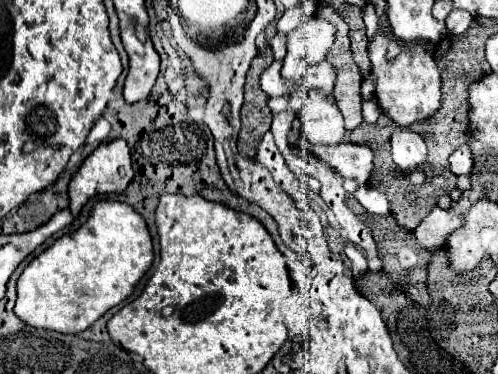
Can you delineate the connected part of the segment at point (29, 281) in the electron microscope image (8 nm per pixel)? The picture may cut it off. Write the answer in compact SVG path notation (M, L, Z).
M101 200L95 204L89 220L73 234L59 238L53 246L33 258L17 280L17 304L15 314L33 328L55 330L61 334L79 334L87 330L109 308L127 300L137 282L153 264L153 242L145 218L125 202Z

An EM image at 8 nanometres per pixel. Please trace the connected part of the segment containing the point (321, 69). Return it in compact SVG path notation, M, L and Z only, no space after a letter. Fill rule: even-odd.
M327 60L307 70L307 86L329 92L329 96L333 94L333 78L335 78L335 68Z

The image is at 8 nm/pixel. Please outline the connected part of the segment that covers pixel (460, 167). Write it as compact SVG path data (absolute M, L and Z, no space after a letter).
M463 144L459 146L451 156L449 156L449 168L455 176L469 176L469 172L473 170L473 158L471 158L471 152L469 152L469 146Z

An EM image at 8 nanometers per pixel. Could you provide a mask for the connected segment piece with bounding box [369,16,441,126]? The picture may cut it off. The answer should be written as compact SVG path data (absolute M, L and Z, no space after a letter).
M383 16L379 32L369 42L371 70L377 76L375 96L377 96L377 102L381 104L381 108L383 108L383 112L393 122L397 122L399 126L411 126L413 122L425 120L427 116L437 112L437 108L441 104L441 76L439 76L439 68L437 68L437 64L433 60L433 54L425 52L425 48L423 48L425 40L409 42L407 48L411 48L411 50L401 52L399 56L389 60L387 58L389 38L383 34L383 28L389 28L387 16Z

